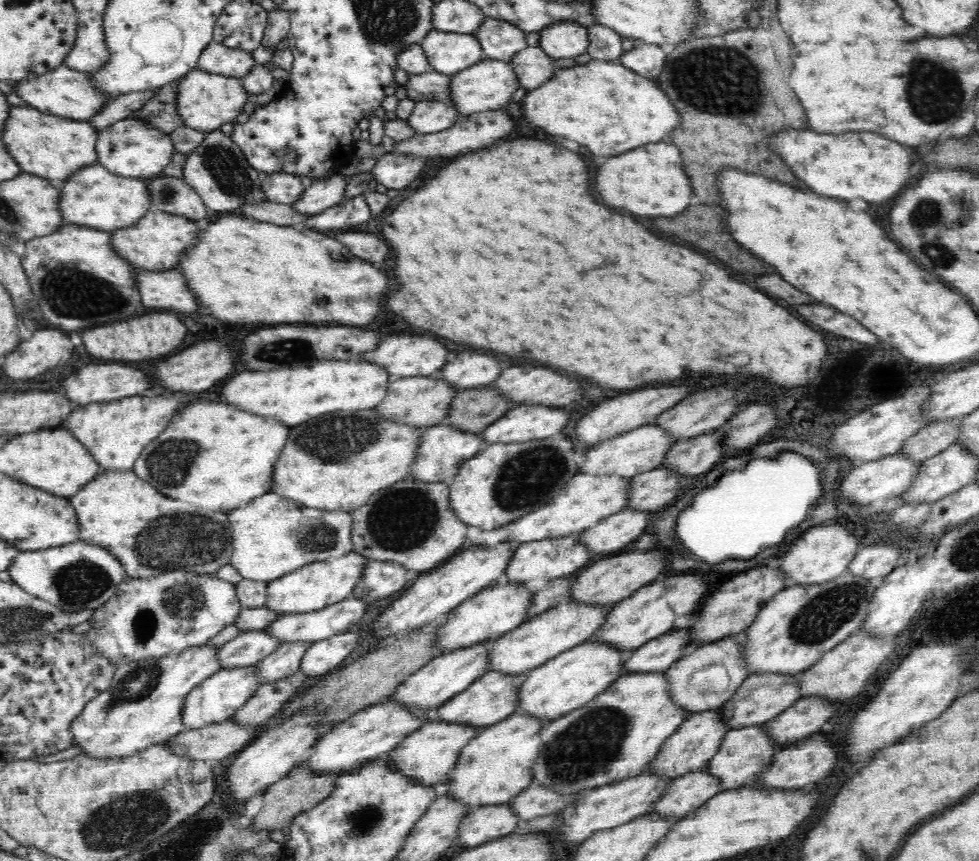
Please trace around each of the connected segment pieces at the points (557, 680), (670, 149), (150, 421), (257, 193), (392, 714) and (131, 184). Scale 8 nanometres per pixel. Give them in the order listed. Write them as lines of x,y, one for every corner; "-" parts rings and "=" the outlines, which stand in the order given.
584,641
574,648
550,659
546,664
531,670
516,690
515,712
534,718
543,724
563,718
572,710
592,702
611,683
620,677
620,664
625,655
610,645
590,644
=
662,142
608,158
608,162
600,166
596,182
600,196
608,206
626,208
642,216
674,216
688,210
695,200
693,179
688,176
680,148
=
174,394
172,398
134,396
118,402
94,403
94,406
84,406
66,416
64,426
88,450
101,472
127,471
133,468
142,448
150,444
166,428
166,422
170,422
175,412
182,408
182,400
182,396
=
221,129
209,131
205,141
194,153
188,155
185,181
200,195
207,210
224,216
240,216
244,208
269,204
263,189
261,172
247,159
245,152
=
381,702
358,712
348,720
339,723
328,734
318,737
304,762
304,769
312,777
332,777
348,772
356,772
362,765
374,761
391,752
392,748
402,742
406,735
416,731
424,721
412,718
406,710
390,702
=
100,163
81,170
61,186
61,191
65,196
62,212
66,214
66,224
80,228
89,227
114,234
136,228
154,210
147,180
112,174

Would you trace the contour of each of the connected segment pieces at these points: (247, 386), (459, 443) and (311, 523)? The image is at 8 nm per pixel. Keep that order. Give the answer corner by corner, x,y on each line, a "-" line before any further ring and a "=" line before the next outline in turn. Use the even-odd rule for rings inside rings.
318,362
300,370
272,370
254,376
250,372
240,372
222,386
220,398
232,408
254,416
276,418
280,424
298,426
300,422
326,412
374,409
378,402
382,402
389,381
386,372
368,362
=
445,423
427,428
418,436
414,456
407,467
405,478
423,484
442,484
448,488
462,462
470,460
481,448
479,435
458,432
=
264,494
236,507
226,513
226,522
230,532
230,555
227,556
227,563
242,576
244,581
268,583
303,566
328,561
332,557
345,557
353,551
351,513
340,511
331,513
304,506
290,506
290,502
284,502
283,498
278,498
276,494

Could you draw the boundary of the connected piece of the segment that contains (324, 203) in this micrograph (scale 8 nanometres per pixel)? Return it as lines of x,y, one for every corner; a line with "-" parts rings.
340,172
325,179
310,183
306,189
304,200
296,206
296,211
306,215
318,215
328,208
345,202
349,189
349,178

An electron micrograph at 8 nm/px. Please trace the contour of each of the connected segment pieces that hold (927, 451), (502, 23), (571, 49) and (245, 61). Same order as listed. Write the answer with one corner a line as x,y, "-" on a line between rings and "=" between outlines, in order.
960,419
926,425
925,428
917,430
916,434
908,436
898,453
902,453
904,459
920,464
954,443
959,423
=
486,17
484,24
475,32
475,35
482,43
486,59
494,58
511,62
518,52
530,47
528,46
528,32
522,30
520,26
500,18
=
565,22
560,25
550,25
540,31
540,46
552,58
578,58
589,54
590,35
589,29
579,24
=
212,41
202,53
197,66
209,73
222,73
241,79
256,66
254,64
252,51
230,48

